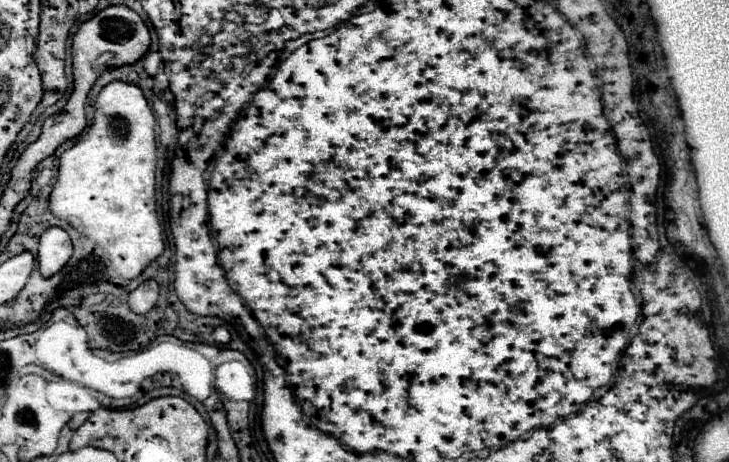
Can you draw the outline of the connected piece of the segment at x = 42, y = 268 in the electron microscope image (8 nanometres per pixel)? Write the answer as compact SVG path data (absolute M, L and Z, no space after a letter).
M51 227L41 235L39 241L39 273L43 277L53 277L55 273L59 273L65 263L68 263L69 257L73 255L73 245L70 238L77 238L77 235L67 235L63 229L59 227Z

